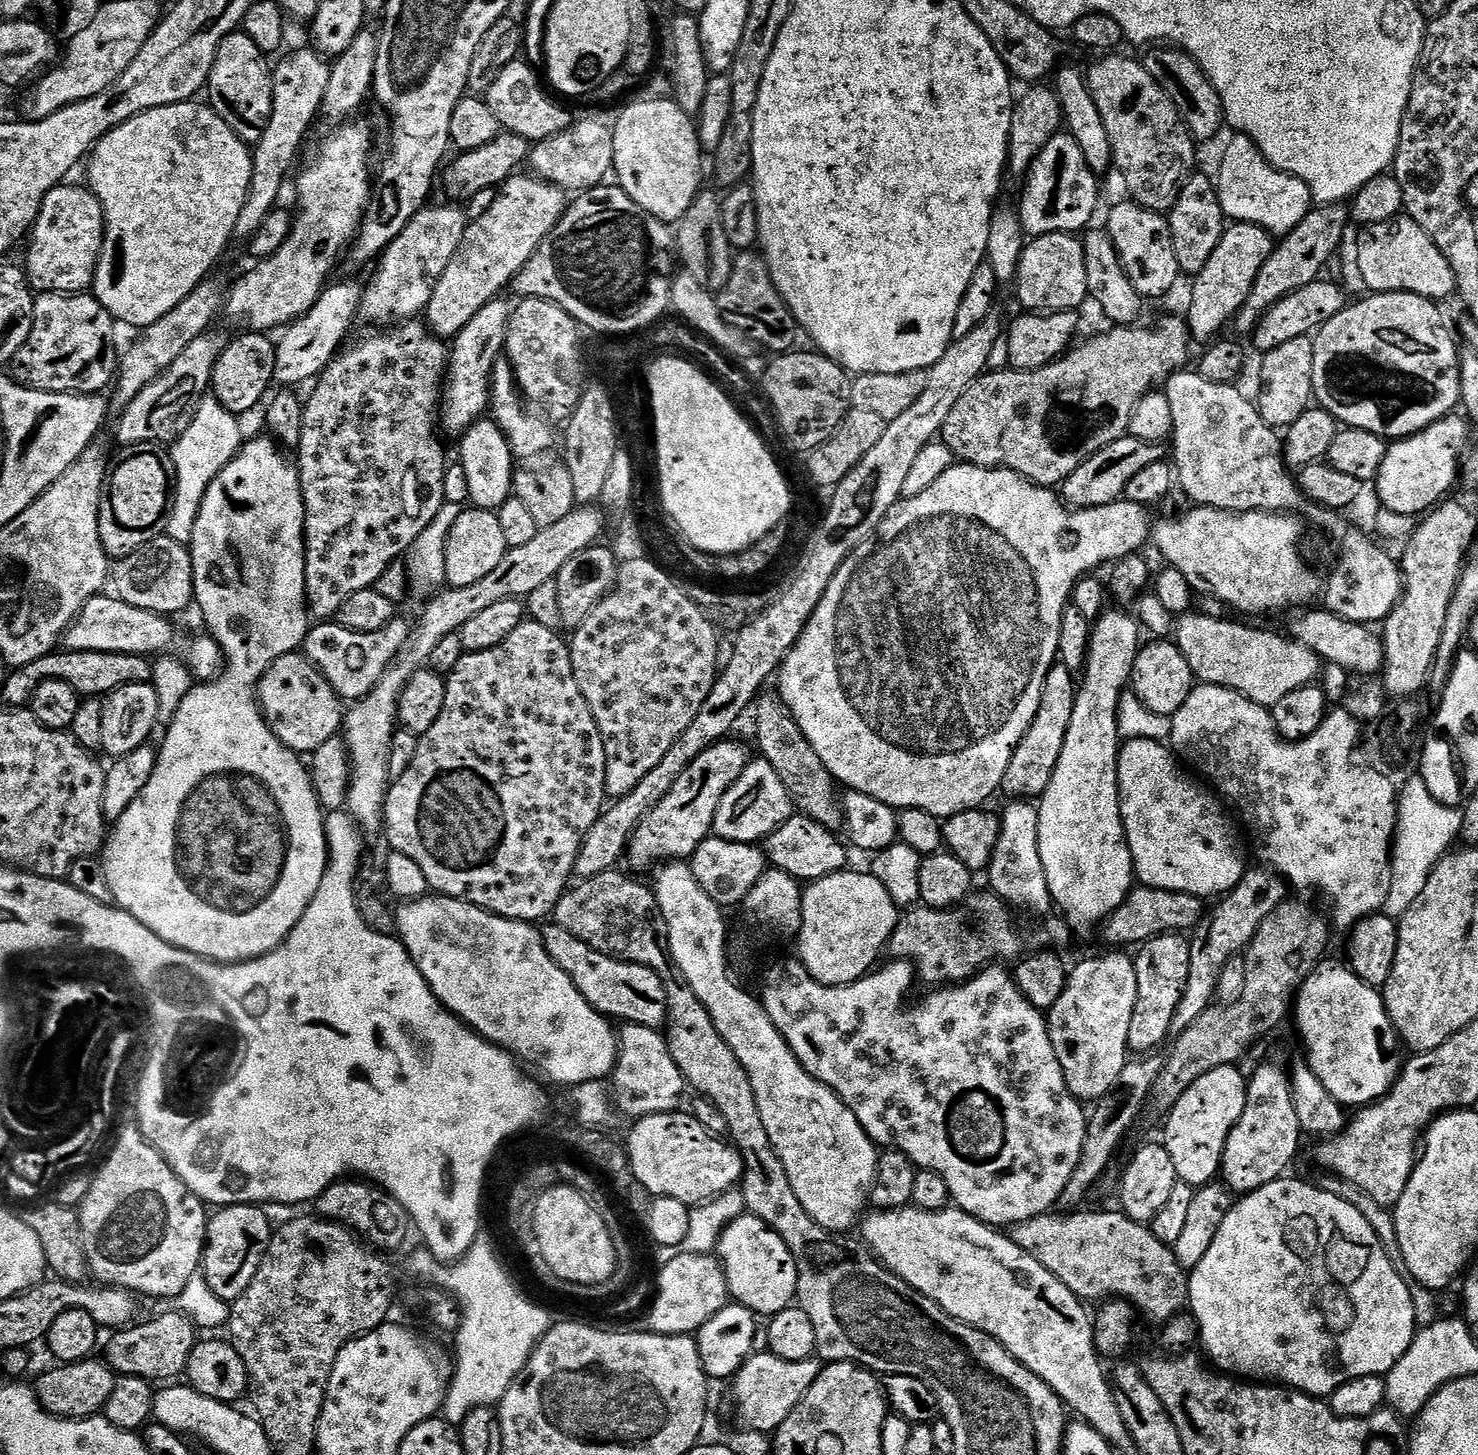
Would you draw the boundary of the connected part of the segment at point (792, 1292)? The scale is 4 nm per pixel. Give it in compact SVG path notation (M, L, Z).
M751 1214L730 1221L714 1252L726 1274L729 1297L735 1303L746 1306L760 1318L770 1318L793 1307L798 1290L798 1266L786 1242L766 1222Z

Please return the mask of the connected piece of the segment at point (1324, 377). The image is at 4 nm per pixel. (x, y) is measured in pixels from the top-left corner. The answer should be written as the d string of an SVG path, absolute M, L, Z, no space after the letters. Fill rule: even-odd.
M1377 292L1365 297L1357 304L1349 303L1315 333L1312 395L1343 427L1366 430L1389 442L1404 440L1457 411L1462 352L1456 349L1457 337L1454 332L1452 337L1433 301L1405 292Z

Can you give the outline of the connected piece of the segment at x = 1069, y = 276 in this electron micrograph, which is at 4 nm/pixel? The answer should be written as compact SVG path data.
M1055 232L1029 239L1018 262L1014 281L1021 309L1030 312L1071 312L1089 299L1086 288L1086 260L1081 241L1075 235Z

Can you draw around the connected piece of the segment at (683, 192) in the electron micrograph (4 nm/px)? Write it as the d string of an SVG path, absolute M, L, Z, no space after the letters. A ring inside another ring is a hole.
M671 98L665 100L636 100L628 104L620 112L616 124L611 125L614 158L612 172L615 183L631 198L646 214L658 218L669 226L679 222L695 200L700 185L700 136L696 133L693 117L688 116Z

